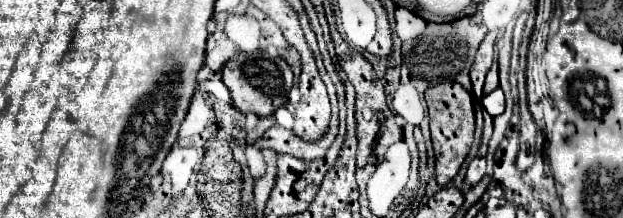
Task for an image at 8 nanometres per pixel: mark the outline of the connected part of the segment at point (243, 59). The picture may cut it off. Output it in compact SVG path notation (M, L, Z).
M241 53L235 59L227 61L223 67L223 83L231 91L233 105L239 107L243 113L255 113L259 117L275 113L275 109L287 101L287 95L293 85L291 83L293 77L289 75L293 75L293 71L283 57L265 59L257 53Z

